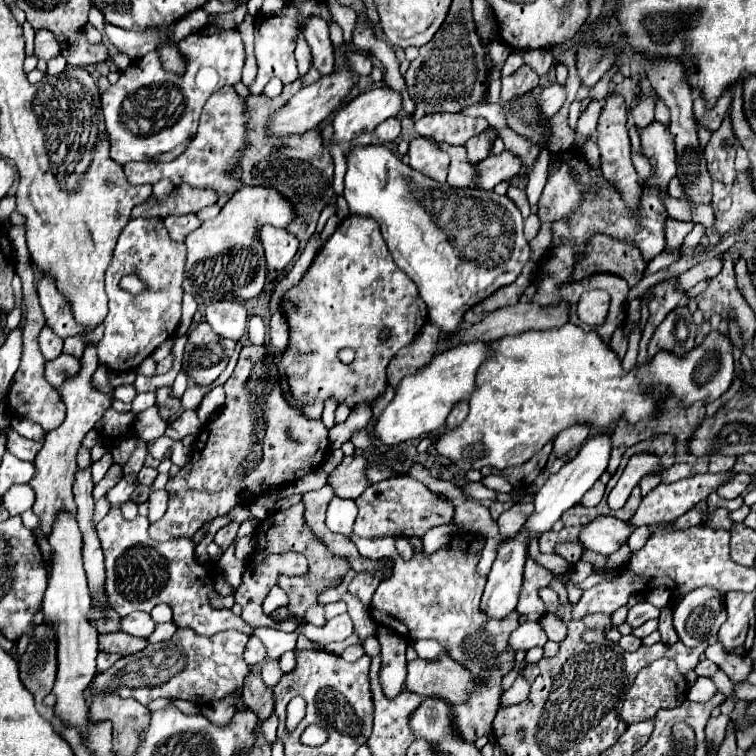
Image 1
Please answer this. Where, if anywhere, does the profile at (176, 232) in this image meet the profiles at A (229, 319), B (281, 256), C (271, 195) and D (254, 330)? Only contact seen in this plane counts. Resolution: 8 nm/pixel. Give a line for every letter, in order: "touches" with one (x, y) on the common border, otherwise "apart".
A: apart
B: apart
C: touches (192, 231)
D: apart

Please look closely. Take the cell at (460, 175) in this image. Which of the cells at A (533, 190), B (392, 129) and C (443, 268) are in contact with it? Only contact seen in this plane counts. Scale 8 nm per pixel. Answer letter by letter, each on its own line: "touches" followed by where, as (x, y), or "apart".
A: apart
B: apart
C: touches (461, 187)

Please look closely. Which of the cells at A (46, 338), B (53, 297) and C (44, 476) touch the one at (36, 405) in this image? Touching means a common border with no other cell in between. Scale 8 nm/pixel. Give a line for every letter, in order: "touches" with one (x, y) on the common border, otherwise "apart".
A: touches (39, 345)
B: touches (40, 305)
C: touches (65, 412)

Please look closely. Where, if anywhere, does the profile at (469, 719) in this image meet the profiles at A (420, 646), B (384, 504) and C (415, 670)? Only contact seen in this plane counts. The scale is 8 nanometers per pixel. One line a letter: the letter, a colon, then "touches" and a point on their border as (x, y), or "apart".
A: touches (436, 641)
B: touches (362, 536)
C: touches (470, 675)

